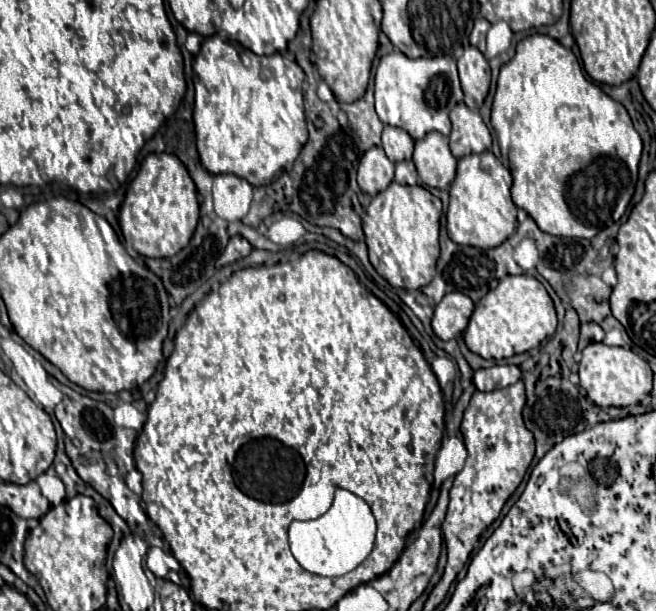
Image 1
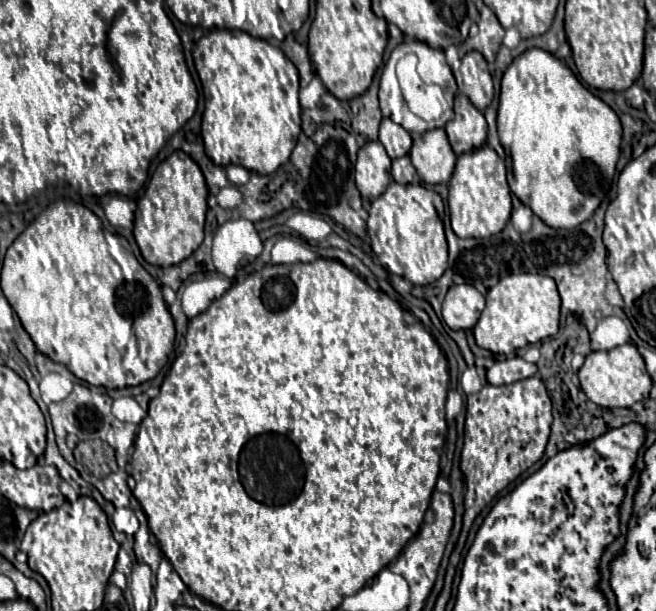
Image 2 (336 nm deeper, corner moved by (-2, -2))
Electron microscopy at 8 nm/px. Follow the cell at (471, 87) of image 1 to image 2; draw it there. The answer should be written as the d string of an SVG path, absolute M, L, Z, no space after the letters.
M471 51L461 59L459 67L463 75L461 91L469 97L469 101L483 111L493 101L493 79L487 69L487 61L479 51Z

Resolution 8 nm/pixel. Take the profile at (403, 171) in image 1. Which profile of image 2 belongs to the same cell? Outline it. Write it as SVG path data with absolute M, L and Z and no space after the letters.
M408 155L405 157L392 160L391 176L394 181L405 185L405 183L413 183L417 179L415 175L415 167L411 163L411 159Z

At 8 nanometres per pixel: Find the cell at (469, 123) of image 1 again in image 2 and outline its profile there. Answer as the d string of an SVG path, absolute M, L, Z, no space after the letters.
M455 95L455 117L445 125L449 143L457 155L473 151L485 145L487 123L483 113L465 99L465 95Z

